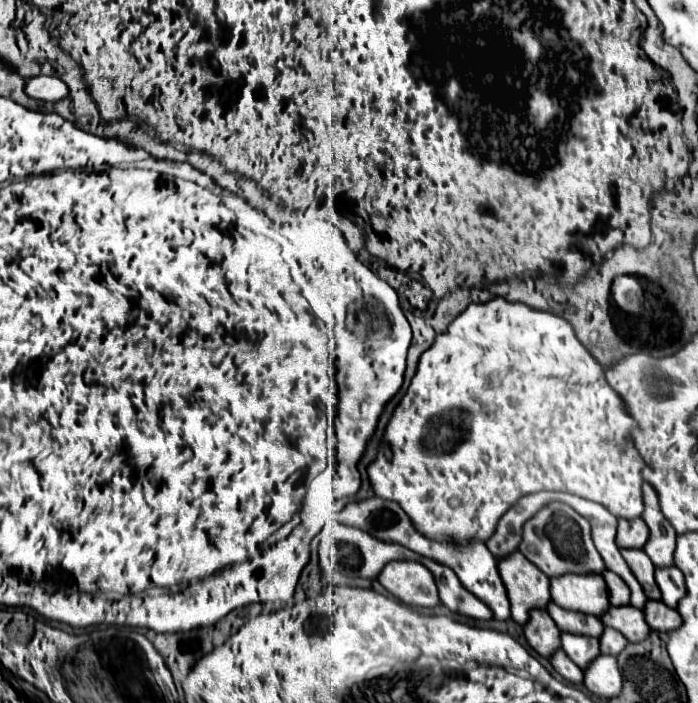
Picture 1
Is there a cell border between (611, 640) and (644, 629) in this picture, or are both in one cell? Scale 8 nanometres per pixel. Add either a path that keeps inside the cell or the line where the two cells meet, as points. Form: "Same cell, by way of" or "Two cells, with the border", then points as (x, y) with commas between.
Two cells, with the border (605, 626), (612, 627), (612, 629), (619, 631), (620, 633), (622, 633), (622, 635), (624, 635), (624, 637), (626, 637), (626, 639), (629, 642)

